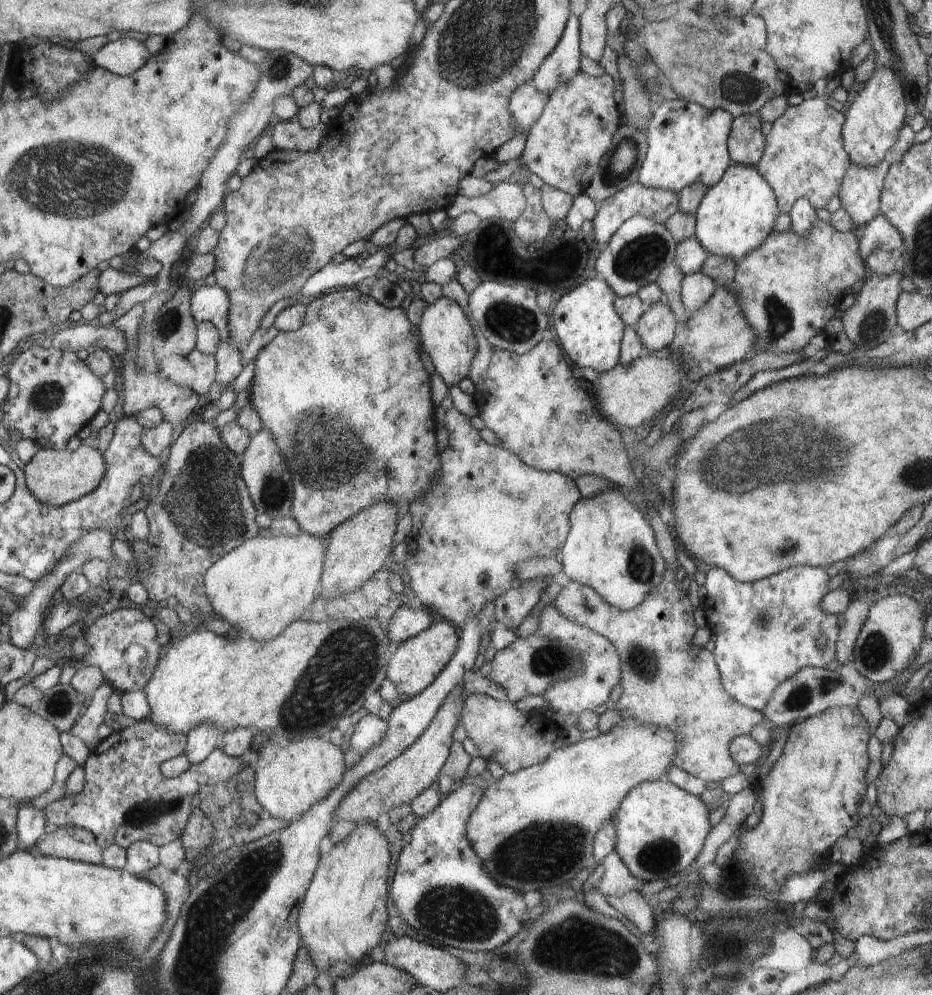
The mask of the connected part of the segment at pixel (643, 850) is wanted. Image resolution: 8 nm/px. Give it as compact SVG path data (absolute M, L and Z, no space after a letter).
M668 779L638 784L626 794L613 822L616 832L616 849L628 871L642 881L668 880L687 871L697 859L712 825L709 810L700 797L686 792Z

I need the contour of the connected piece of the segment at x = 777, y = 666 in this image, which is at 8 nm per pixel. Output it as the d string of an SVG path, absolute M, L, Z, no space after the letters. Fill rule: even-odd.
M799 565L756 582L736 581L717 567L706 574L708 594L702 607L716 643L717 670L723 688L740 704L764 710L776 686L792 678L800 668L828 669L836 660L836 610L822 609L822 600L830 592L831 578L826 571ZM820 636L826 636L826 644L818 644Z

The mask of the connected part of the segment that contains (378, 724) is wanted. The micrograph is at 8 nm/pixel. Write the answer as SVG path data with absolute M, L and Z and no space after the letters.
M367 714L356 722L356 729L351 731L351 748L360 752L361 757L364 756L382 742L382 738L386 736L386 728L387 724L378 715Z

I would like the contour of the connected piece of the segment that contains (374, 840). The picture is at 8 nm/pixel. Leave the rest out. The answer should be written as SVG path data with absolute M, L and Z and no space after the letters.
M354 824L354 832L348 838L336 840L329 853L322 854L321 864L314 872L309 892L301 909L302 942L308 948L310 958L314 960L316 970L326 970L334 964L343 969L344 964L360 962L374 946L378 946L388 920L388 878L390 878L390 848L388 838L384 836L377 824Z

